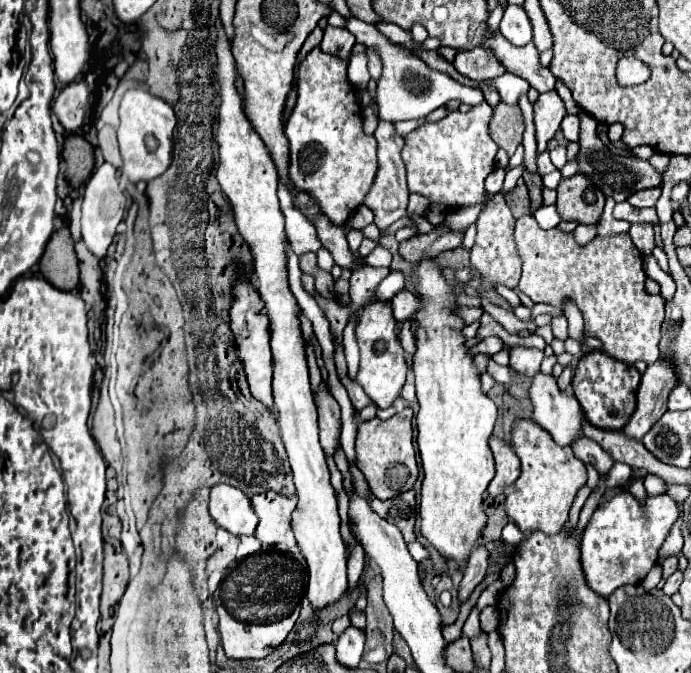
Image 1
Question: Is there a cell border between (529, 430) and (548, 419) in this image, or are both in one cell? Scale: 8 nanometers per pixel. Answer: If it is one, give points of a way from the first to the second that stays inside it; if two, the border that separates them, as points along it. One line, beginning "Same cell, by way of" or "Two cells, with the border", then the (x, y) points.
Two cells, with the border (531, 419), (534, 419), (534, 422), (539, 424), (545, 431), (550, 432), (556, 444), (559, 444), (561, 447), (571, 447)

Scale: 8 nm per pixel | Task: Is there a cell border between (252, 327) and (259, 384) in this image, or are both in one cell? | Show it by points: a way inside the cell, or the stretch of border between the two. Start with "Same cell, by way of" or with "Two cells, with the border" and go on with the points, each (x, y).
Same cell, by way of (258, 356)

